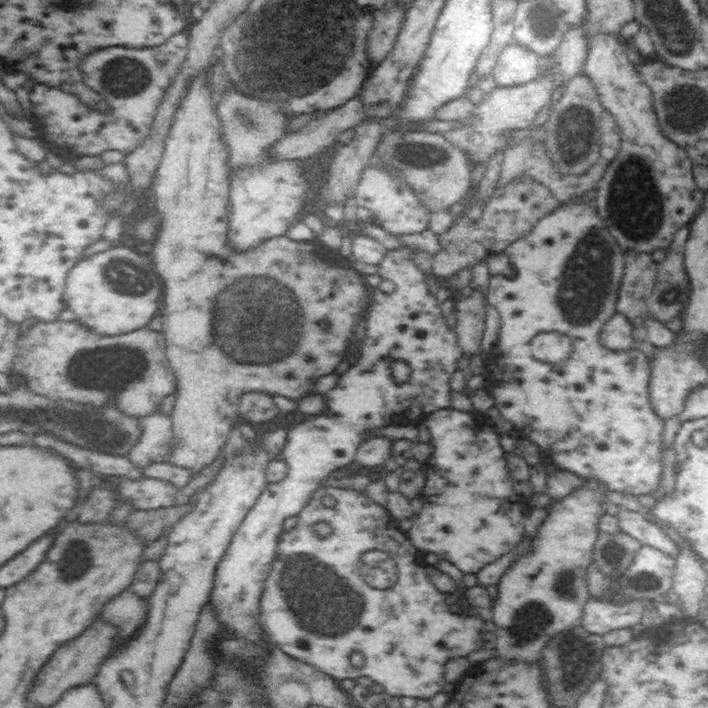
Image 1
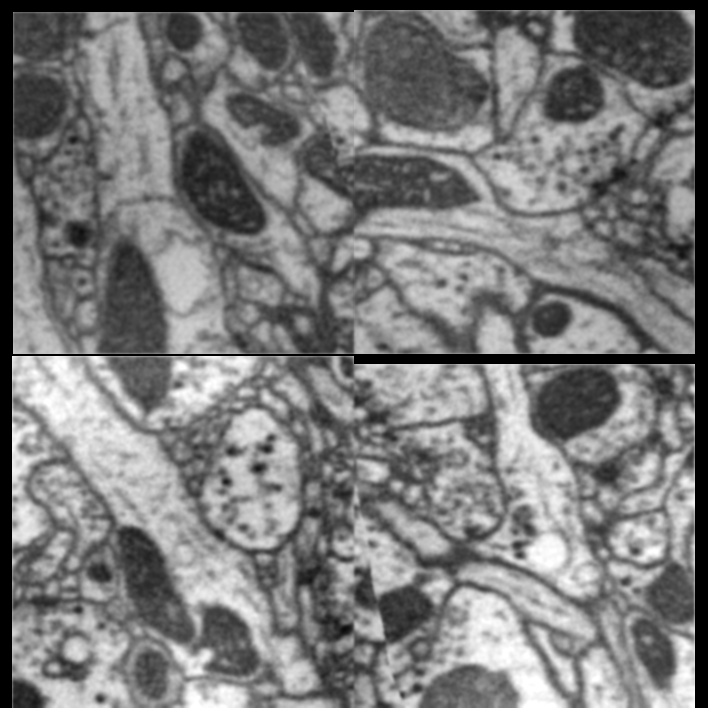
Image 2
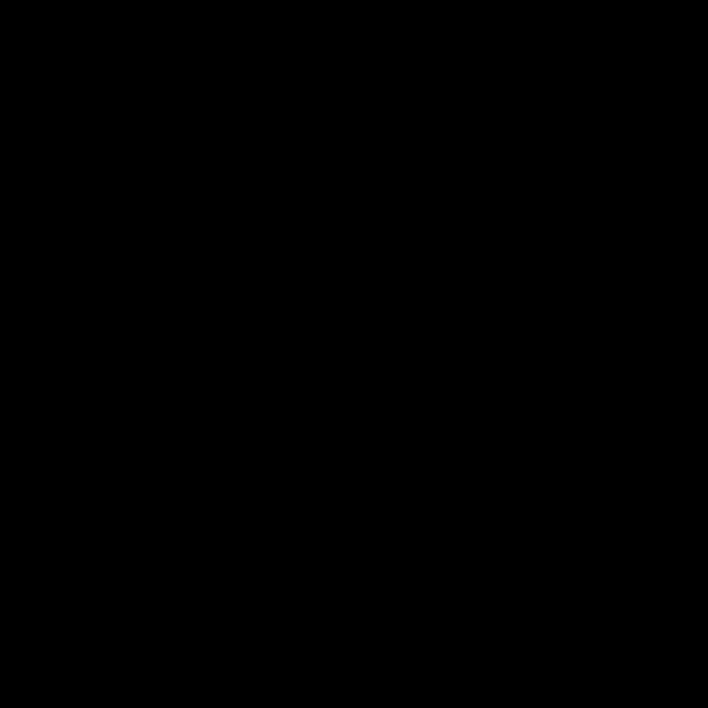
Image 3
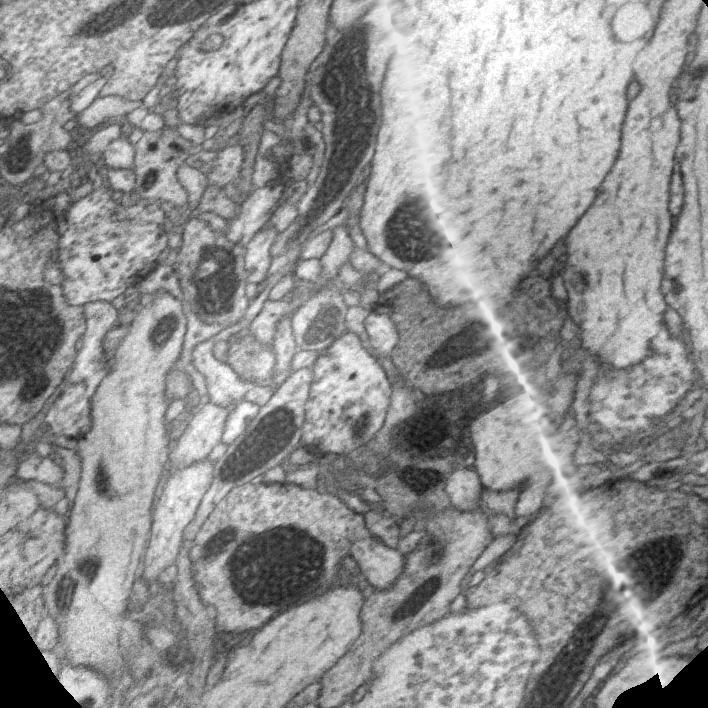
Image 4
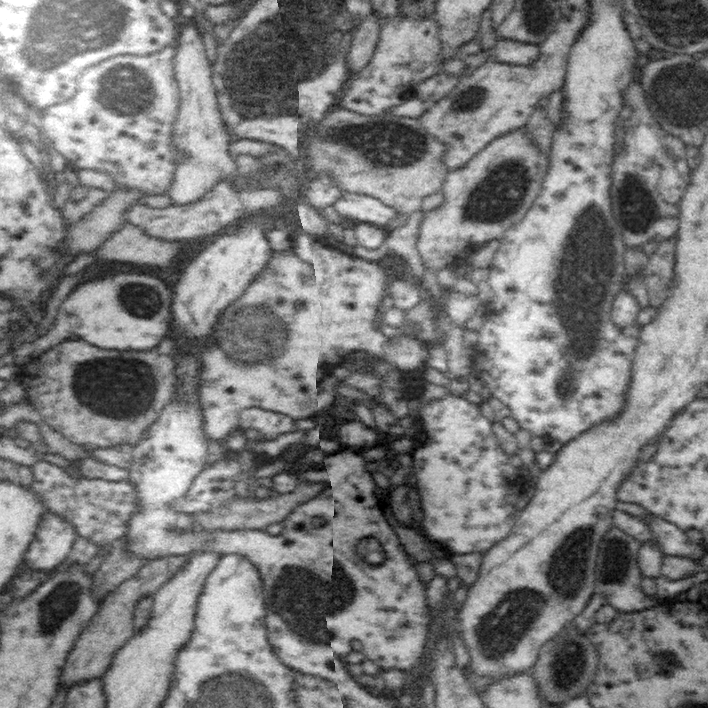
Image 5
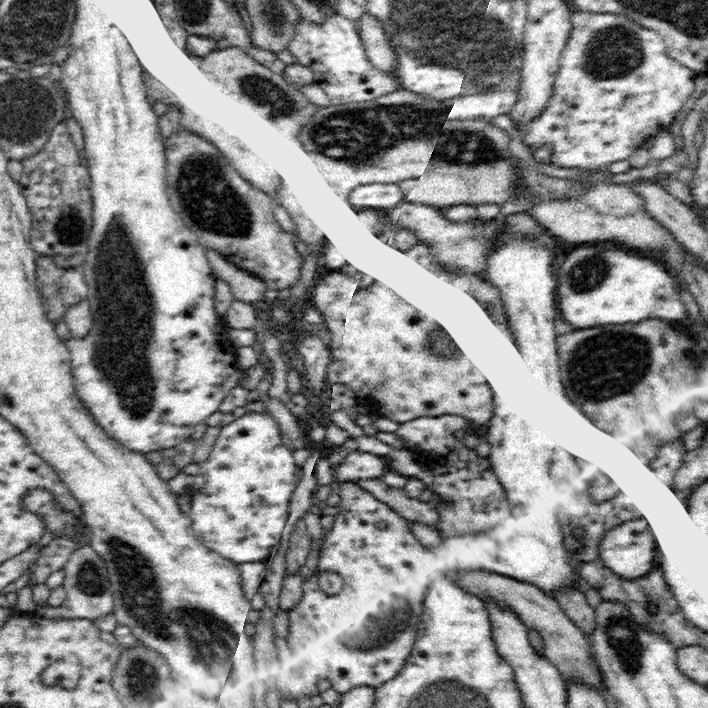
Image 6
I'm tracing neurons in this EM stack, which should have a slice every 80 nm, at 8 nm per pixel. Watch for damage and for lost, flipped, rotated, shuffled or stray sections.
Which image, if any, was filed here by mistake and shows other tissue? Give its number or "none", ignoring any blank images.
4

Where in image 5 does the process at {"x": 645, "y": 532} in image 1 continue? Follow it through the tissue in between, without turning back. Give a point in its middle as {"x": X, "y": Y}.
{"x": 674, "y": 543}

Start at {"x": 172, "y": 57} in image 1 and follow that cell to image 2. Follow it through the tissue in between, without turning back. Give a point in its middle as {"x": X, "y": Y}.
{"x": 576, "y": 131}

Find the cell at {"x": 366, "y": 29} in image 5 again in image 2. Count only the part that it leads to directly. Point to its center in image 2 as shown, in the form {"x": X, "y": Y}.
{"x": 354, "y": 112}

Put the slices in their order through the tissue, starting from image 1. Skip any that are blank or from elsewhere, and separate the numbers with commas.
1, 5, 6, 2

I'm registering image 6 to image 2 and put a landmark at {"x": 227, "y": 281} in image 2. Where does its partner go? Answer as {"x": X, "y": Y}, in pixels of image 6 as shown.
{"x": 218, "y": 284}

